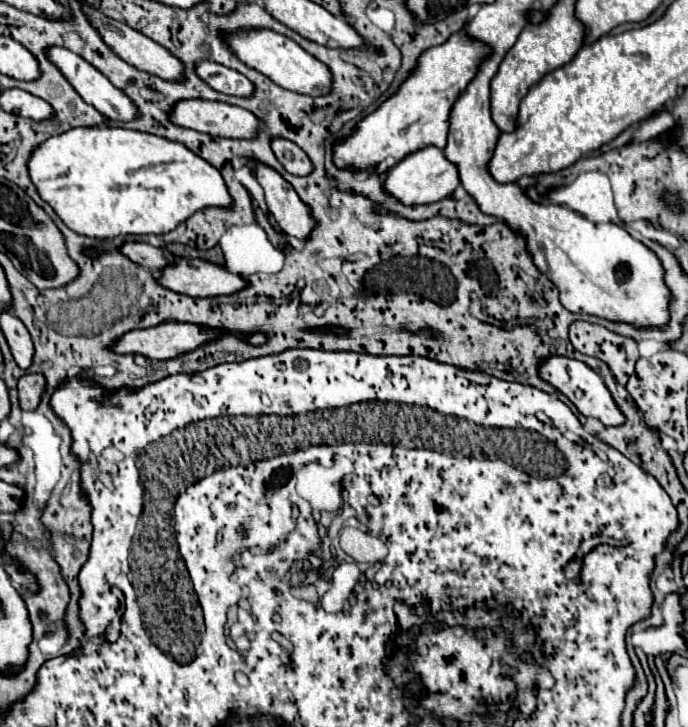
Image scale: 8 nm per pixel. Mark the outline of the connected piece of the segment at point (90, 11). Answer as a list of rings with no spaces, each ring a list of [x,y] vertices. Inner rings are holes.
[[[82,4],[82,8],[84,8],[86,16],[90,18],[90,22],[92,22],[92,24],[98,28],[98,32],[102,34],[104,42],[106,42],[114,52],[118,52],[118,56],[122,56],[122,60],[126,60],[128,64],[136,66],[138,70],[144,70],[144,72],[154,74],[154,76],[158,76],[158,78],[162,78],[162,80],[168,80],[168,82],[182,82],[182,80],[184,80],[184,64],[182,64],[176,56],[172,56],[164,46],[160,46],[160,44],[156,44],[154,40],[150,40],[148,36],[144,36],[144,34],[132,30],[128,24],[116,22],[116,20],[104,16],[100,10],[94,10],[94,8],[90,8],[88,4]]]

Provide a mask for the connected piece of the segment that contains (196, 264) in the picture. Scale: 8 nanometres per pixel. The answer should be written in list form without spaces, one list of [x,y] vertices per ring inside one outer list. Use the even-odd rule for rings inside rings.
[[[180,258],[174,268],[164,268],[164,276],[158,280],[164,288],[186,296],[230,296],[248,286],[248,282],[206,260]]]

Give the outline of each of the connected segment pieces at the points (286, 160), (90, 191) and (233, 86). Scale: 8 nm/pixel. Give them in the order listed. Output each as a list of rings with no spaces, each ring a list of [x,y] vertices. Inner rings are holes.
[[[276,138],[272,142],[272,150],[276,154],[276,158],[280,160],[280,164],[294,176],[308,176],[314,170],[314,164],[310,162],[310,158],[306,156],[304,150],[300,150],[294,142],[284,140],[284,138]]]
[[[72,128],[40,144],[28,162],[40,196],[76,234],[108,240],[128,234],[166,234],[202,208],[230,208],[232,196],[222,174],[184,144],[124,128]]]
[[[202,62],[196,66],[196,70],[202,80],[206,80],[206,84],[210,84],[218,92],[234,96],[252,96],[256,92],[256,86],[244,74],[218,62]]]

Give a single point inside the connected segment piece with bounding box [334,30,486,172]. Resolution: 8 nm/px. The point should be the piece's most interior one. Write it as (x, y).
(415, 117)

